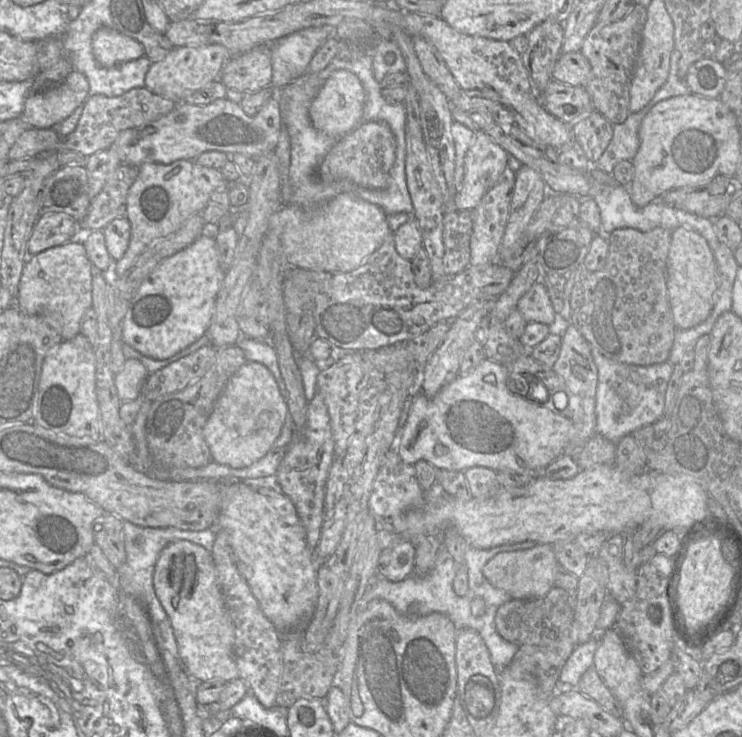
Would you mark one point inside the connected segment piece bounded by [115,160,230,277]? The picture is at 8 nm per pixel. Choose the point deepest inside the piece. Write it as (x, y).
(164, 196)

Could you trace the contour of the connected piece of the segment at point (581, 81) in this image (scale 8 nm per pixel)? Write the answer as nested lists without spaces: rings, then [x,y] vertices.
[[[580,52],[562,53],[556,61],[552,79],[571,86],[582,86],[590,79],[591,64]]]

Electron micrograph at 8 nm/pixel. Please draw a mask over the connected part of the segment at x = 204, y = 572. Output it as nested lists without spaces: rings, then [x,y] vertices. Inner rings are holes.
[[[188,540],[169,543],[155,564],[153,587],[171,622],[187,674],[197,682],[239,678],[233,654],[235,628],[217,583],[211,552]]]

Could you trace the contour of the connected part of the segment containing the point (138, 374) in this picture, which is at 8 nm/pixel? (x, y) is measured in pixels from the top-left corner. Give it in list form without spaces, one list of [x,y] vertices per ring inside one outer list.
[[[129,358],[114,376],[114,383],[121,401],[142,399],[142,388],[149,373],[138,359]]]

